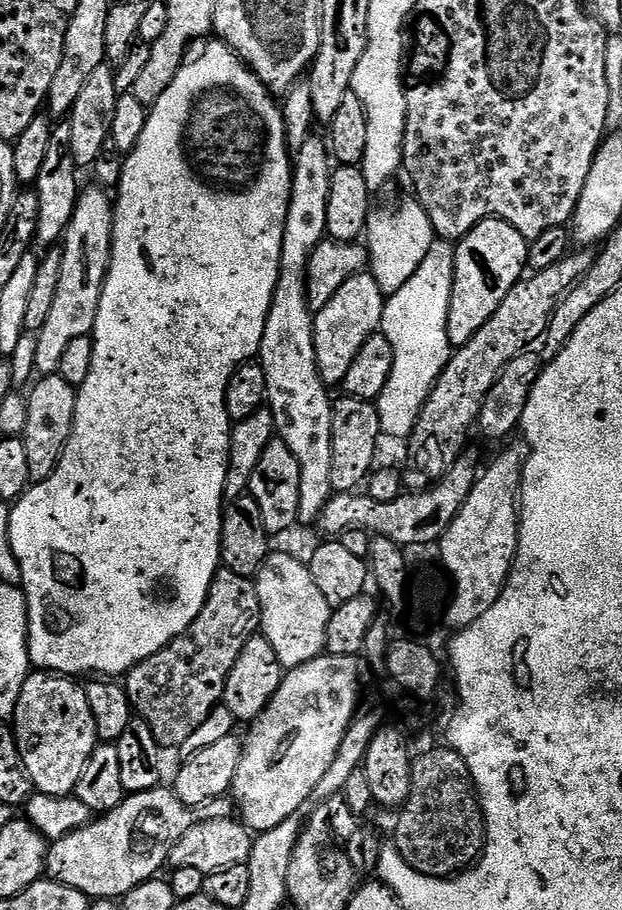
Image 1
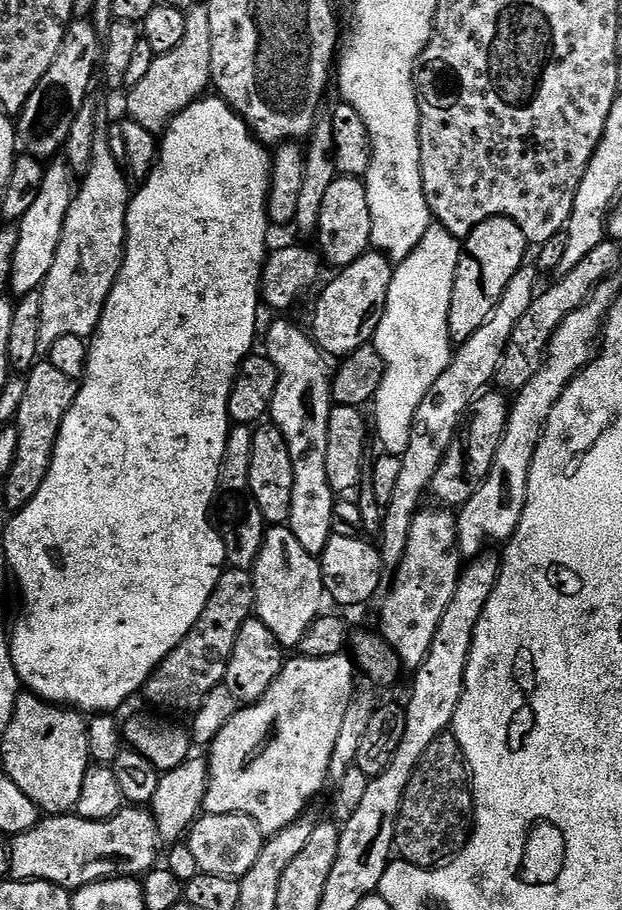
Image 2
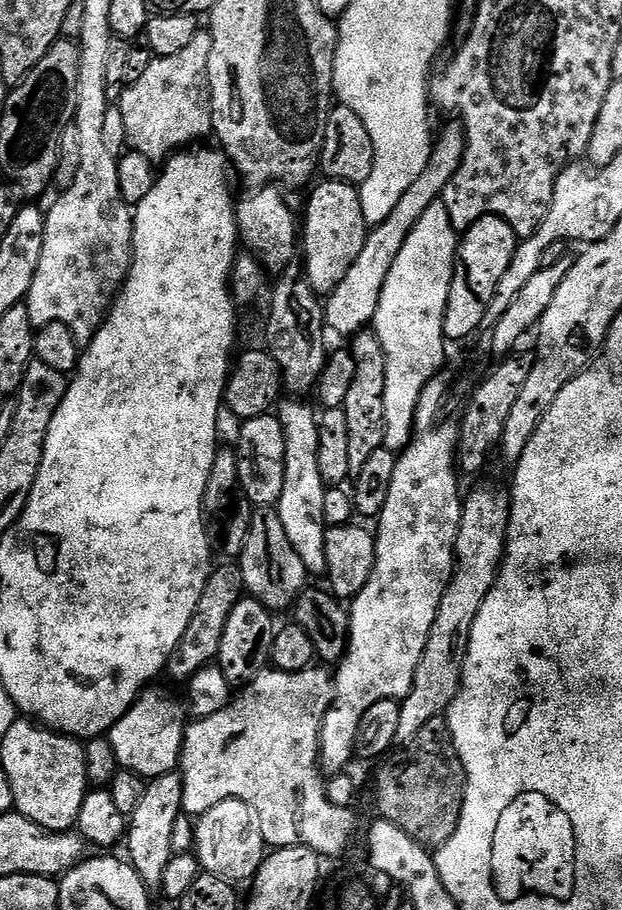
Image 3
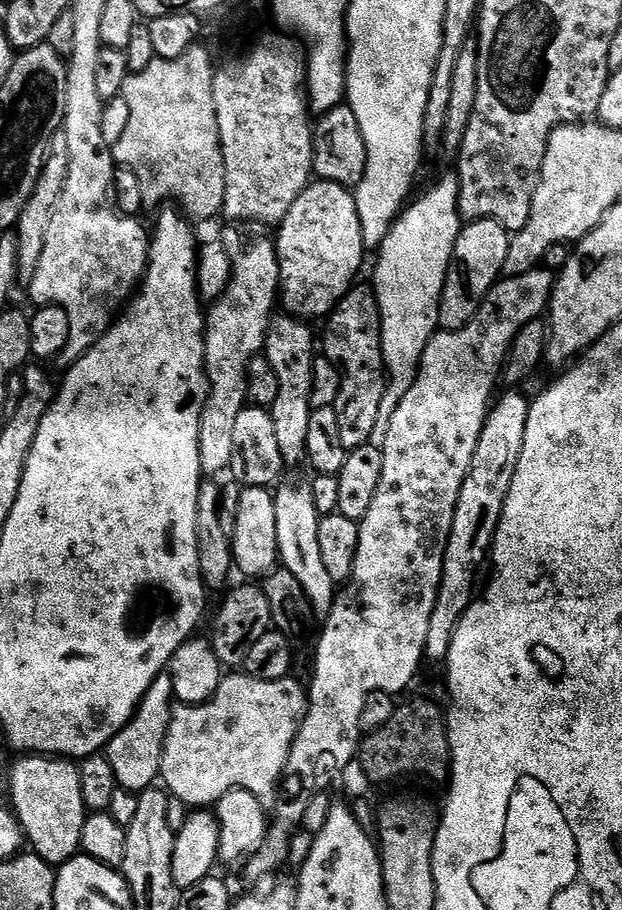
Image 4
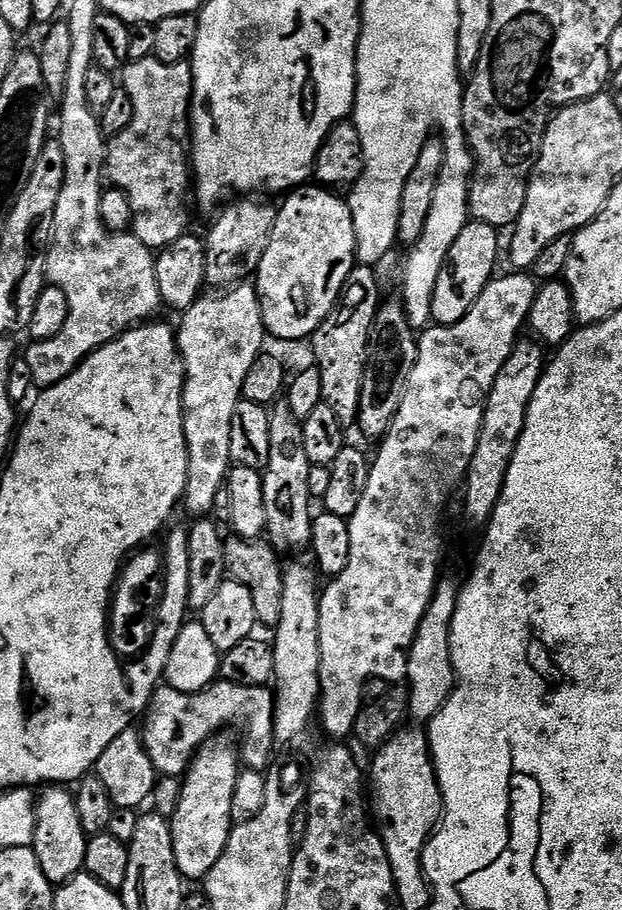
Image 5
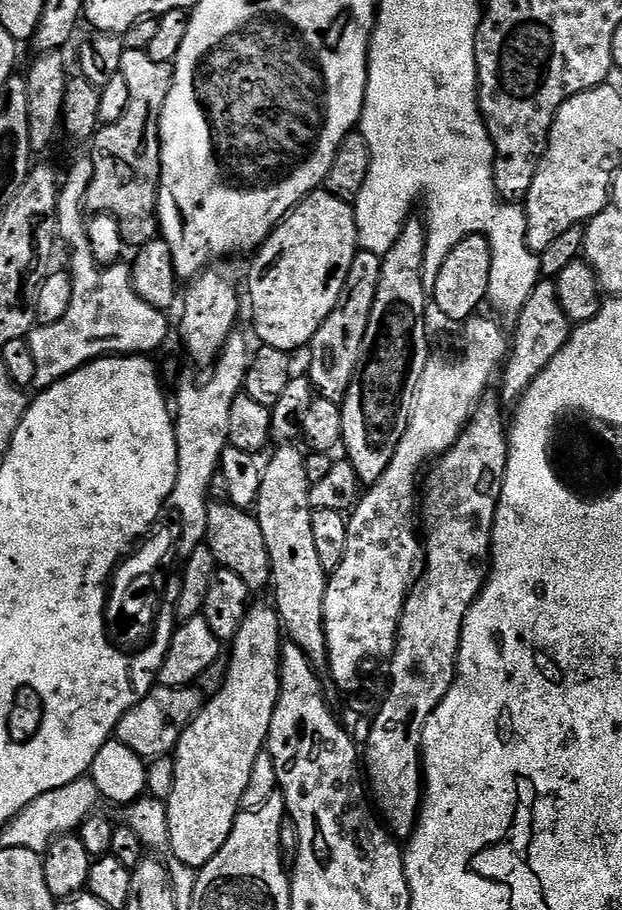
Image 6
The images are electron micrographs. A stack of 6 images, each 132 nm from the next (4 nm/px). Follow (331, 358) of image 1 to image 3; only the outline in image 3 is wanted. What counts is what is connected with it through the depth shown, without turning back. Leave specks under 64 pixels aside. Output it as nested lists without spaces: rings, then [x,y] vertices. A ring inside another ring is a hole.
[[[453,122],[441,130],[440,137],[438,135],[435,137],[426,170],[422,170],[422,174],[414,178],[410,190],[402,194],[398,206],[394,206],[392,213],[365,235],[362,250],[354,258],[344,277],[331,292],[327,293],[322,304],[322,320],[329,329],[332,327],[338,335],[351,337],[373,323],[376,307],[380,301],[380,291],[386,282],[386,274],[398,250],[404,245],[408,231],[419,222],[422,214],[426,214],[428,207],[437,203],[443,195],[446,182],[455,174],[463,156],[464,126],[459,122]]]

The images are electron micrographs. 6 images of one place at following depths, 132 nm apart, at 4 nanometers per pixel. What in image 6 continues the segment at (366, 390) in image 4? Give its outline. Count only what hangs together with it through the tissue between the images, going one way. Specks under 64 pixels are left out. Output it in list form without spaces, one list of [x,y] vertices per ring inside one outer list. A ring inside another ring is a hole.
[[[357,251],[354,262],[350,262],[350,270],[346,274],[346,282],[334,310],[314,334],[310,345],[312,357],[308,360],[306,375],[312,382],[315,395],[321,400],[343,401],[350,386],[362,350],[362,338],[370,322],[370,310],[378,294],[381,259],[381,256],[373,252]]]

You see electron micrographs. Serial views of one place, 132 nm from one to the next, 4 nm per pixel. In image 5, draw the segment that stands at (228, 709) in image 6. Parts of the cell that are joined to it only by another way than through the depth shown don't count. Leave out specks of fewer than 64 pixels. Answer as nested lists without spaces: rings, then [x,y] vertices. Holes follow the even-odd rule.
[[[217,735],[203,744],[189,764],[182,777],[177,812],[170,819],[174,858],[178,862],[180,875],[188,882],[203,881],[210,870],[214,870],[214,862],[222,858],[234,827],[232,803],[234,786],[242,771],[242,756],[237,745],[235,748],[224,736],[227,735]]]

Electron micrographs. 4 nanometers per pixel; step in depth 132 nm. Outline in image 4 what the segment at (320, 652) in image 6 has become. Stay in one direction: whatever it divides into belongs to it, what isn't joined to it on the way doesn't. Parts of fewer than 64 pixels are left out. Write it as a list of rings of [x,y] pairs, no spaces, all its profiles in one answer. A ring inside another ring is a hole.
[[[291,314],[273,315],[264,339],[262,355],[274,366],[278,374],[278,398],[271,406],[274,434],[278,437],[278,450],[282,450],[285,465],[292,466],[305,459],[306,426],[310,426],[312,413],[312,332],[303,319]]]

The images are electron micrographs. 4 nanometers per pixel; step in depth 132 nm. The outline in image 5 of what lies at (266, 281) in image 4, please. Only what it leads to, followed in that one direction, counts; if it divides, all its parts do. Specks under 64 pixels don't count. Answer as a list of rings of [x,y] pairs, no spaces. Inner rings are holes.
[[[241,282],[219,294],[208,294],[196,300],[192,306],[182,312],[179,317],[180,328],[175,329],[176,345],[180,348],[180,356],[184,360],[184,433],[188,446],[188,477],[184,491],[183,507],[188,507],[196,514],[208,514],[216,495],[226,488],[228,470],[233,467],[230,454],[230,422],[234,422],[234,406],[242,398],[242,382],[246,382],[246,374],[250,374],[250,366],[265,351],[264,319],[262,306],[256,293],[256,285],[252,282]]]

